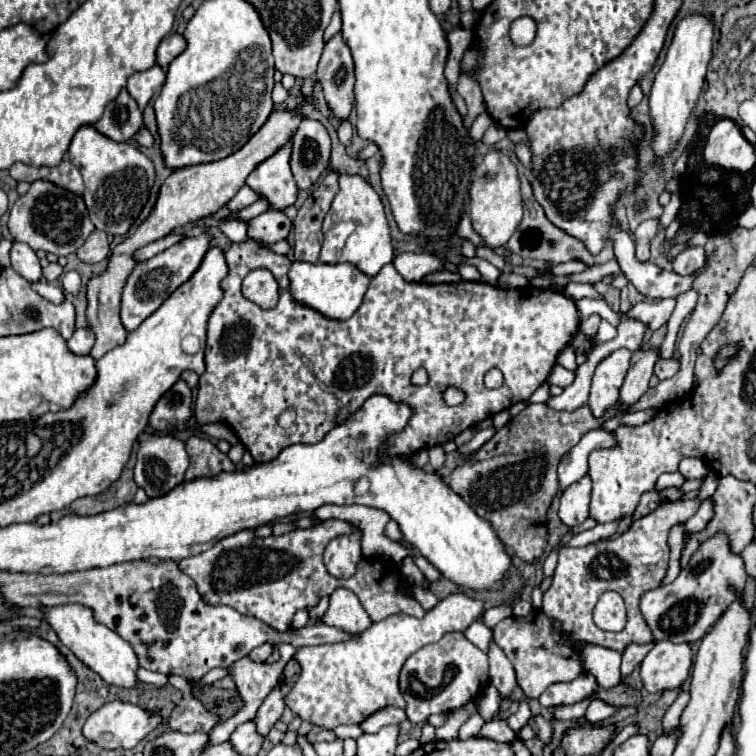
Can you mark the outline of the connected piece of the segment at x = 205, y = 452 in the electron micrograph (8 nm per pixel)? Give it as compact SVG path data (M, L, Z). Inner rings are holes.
M191 435L187 439L187 453L191 463L185 473L185 479L195 479L199 475L217 475L219 471L235 469L235 465L225 453L221 453L211 441L199 435Z

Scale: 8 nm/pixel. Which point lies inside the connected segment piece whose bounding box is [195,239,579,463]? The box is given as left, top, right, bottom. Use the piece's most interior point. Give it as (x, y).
(260, 364)

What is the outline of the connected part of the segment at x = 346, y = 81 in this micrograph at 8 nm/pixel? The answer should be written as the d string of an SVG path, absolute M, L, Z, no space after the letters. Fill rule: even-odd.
M337 33L325 43L319 69L317 69L317 81L323 87L329 107L339 119L349 117L349 111L355 101L353 71L355 71L355 65L353 65L351 49L347 47L343 35Z

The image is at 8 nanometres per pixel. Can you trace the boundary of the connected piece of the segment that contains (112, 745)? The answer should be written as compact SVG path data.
M113 701L97 709L85 723L83 733L89 741L105 749L133 749L159 719L147 717L137 705Z

